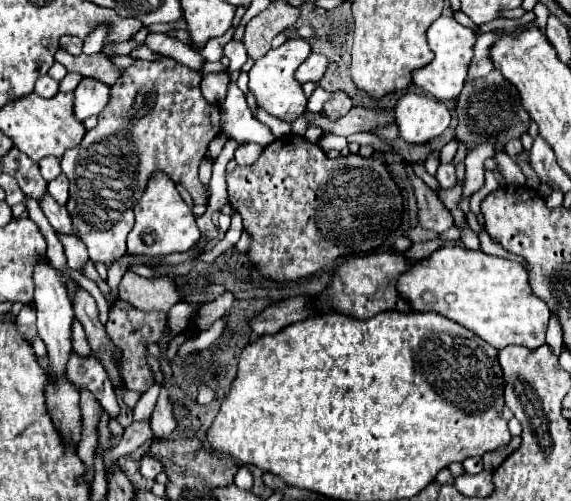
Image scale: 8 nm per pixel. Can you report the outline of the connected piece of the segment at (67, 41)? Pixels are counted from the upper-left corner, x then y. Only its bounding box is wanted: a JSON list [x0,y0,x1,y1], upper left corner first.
[60,36,82,56]

